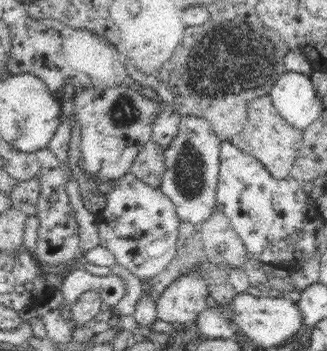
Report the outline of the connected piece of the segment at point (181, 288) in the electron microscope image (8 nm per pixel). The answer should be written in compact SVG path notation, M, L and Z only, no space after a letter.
M178 277L169 284L162 294L155 300L157 310L157 320L159 326L169 327L174 325L184 325L189 322L195 322L202 310L209 306L208 282L202 278L180 278Z

